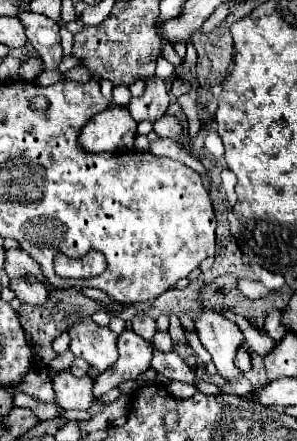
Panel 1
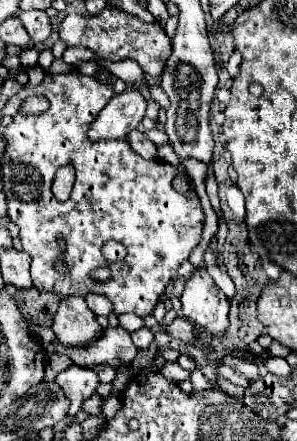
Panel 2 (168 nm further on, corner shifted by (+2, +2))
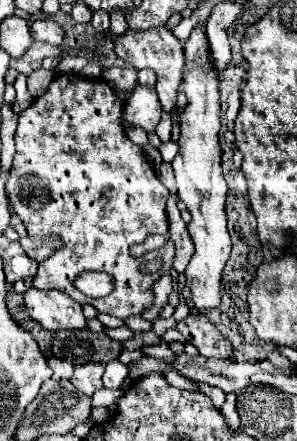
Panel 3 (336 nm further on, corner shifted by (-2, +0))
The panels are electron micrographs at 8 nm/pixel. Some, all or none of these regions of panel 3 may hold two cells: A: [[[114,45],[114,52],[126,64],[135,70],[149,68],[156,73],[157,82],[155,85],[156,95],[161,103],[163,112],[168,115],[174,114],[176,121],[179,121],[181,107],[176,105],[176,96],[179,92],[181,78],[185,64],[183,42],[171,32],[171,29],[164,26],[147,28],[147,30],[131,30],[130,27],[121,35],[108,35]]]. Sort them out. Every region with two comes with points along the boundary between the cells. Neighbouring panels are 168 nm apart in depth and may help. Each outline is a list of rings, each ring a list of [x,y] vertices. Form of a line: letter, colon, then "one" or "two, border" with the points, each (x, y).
A: one

